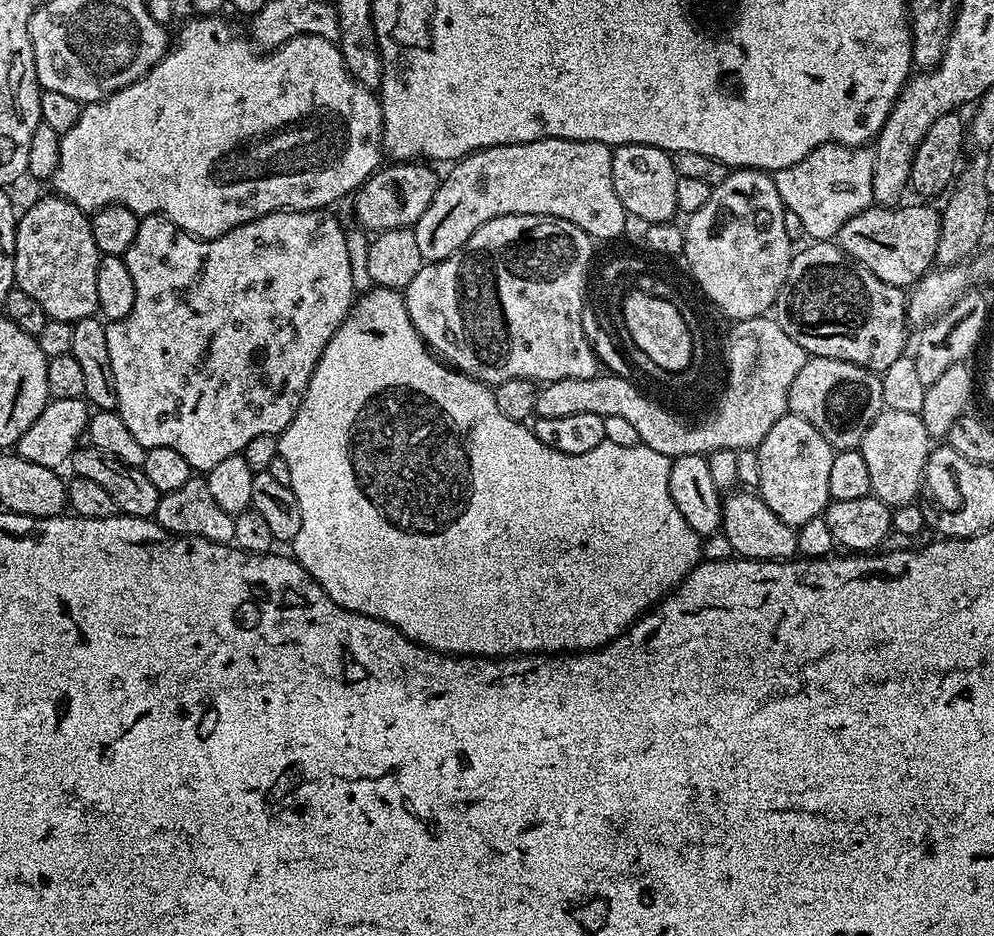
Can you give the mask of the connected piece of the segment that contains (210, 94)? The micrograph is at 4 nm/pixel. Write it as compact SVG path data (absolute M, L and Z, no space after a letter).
M215 15L185 19L179 25L180 33L177 36L175 33L174 43L169 47L168 53L145 76L138 78L138 82L118 90L113 96L107 96L96 104L85 104L81 107L80 116L74 122L74 126L70 126L70 130L62 133L60 138L58 170L54 170L50 181L51 187L56 187L53 188L55 195L74 202L74 206L89 214L117 204L134 210L134 214L141 218L161 215L177 224L183 232L189 232L191 236L196 236L200 240L213 240L271 212L327 209L344 195L355 193L361 184L372 177L373 172L382 164L382 106L377 93L371 88L364 88L353 78L350 70L346 70L346 62L339 47L320 36L298 35L275 50L261 54L247 39L244 41L232 36L231 26L220 19L224 18Z

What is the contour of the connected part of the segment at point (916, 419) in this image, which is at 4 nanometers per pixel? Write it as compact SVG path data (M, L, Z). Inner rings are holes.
M885 408L874 418L874 422L870 422L858 450L862 458L866 458L871 495L878 497L883 504L910 504L921 495L924 467L930 451L930 437L919 415Z

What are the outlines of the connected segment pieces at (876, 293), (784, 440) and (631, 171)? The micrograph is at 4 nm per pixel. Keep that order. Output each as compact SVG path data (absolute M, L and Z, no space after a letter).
M812 242L809 248L804 248L793 255L788 273L784 279L784 285L781 286L779 294L776 296L774 305L774 318L778 322L778 326L782 326L782 330L786 330L786 334L790 334L790 338L794 338L794 342L798 342L798 346L802 346L802 350L807 352L809 356L821 356L822 358L838 358L846 362L854 362L863 368L869 368L871 372L877 374L884 372L886 366L892 365L899 356L905 355L906 348L904 343L908 340L908 328L910 329L910 321L908 318L908 302L906 299L905 289L896 288L892 284L882 282L882 278L878 278L870 270L866 270L866 266L862 266L857 260L852 260L845 254L836 242Z
M787 411L774 426L758 449L761 464L761 482L758 495L792 528L799 530L815 516L823 516L830 499L830 462L834 450L830 442L806 418Z
M617 144L612 148L614 190L629 217L644 220L645 225L667 224L677 215L678 198L674 189L678 176L669 153L649 144Z

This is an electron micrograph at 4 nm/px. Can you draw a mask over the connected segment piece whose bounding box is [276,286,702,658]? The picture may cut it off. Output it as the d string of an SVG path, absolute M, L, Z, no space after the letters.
M395 288L368 289L353 303L348 316L340 323L334 338L326 342L326 350L322 350L322 358L318 358L318 366L314 366L314 374L306 386L306 394L296 411L296 417L280 433L276 442L276 451L286 460L286 466L290 466L290 484L294 494L298 498L298 506L302 506L302 530L290 541L290 552L300 565L316 579L326 590L326 594L338 606L342 606L351 612L366 614L370 618L378 618L386 621L390 626L397 628L406 638L413 640L415 644L421 644L423 648L431 648L434 652L442 652L449 656L491 656L503 658L506 656L522 656L525 654L571 654L574 652L591 652L599 650L605 644L615 640L623 634L635 620L639 620L649 608L660 603L672 589L677 588L684 577L701 563L702 537L690 526L686 526L686 518L682 518L678 506L674 506L674 498L670 498L670 466L672 460L669 457L658 454L658 450L650 450L645 444L638 443L634 447L614 446L614 442L603 440L594 450L586 450L586 454L562 454L542 442L534 435L527 423L506 418L502 410L498 410L495 391L489 385L473 376L465 376L456 371L443 359L437 358L430 351L424 339L418 334L414 322L410 322L410 314L406 310L406 302L403 295Z

